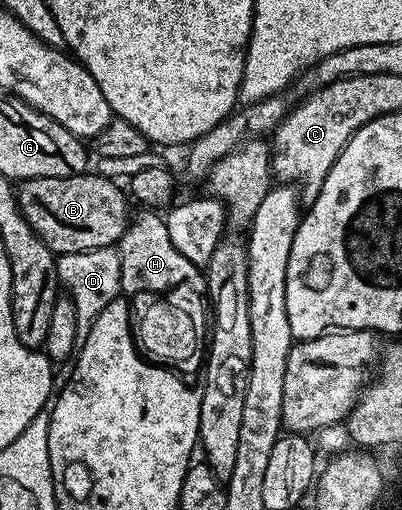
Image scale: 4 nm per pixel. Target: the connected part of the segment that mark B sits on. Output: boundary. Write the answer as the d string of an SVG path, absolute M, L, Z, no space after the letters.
M92 173L75 177L35 177L17 187L17 200L23 217L27 217L27 225L35 229L37 236L58 257L120 244L131 222L130 200L122 188L121 191L111 180Z

